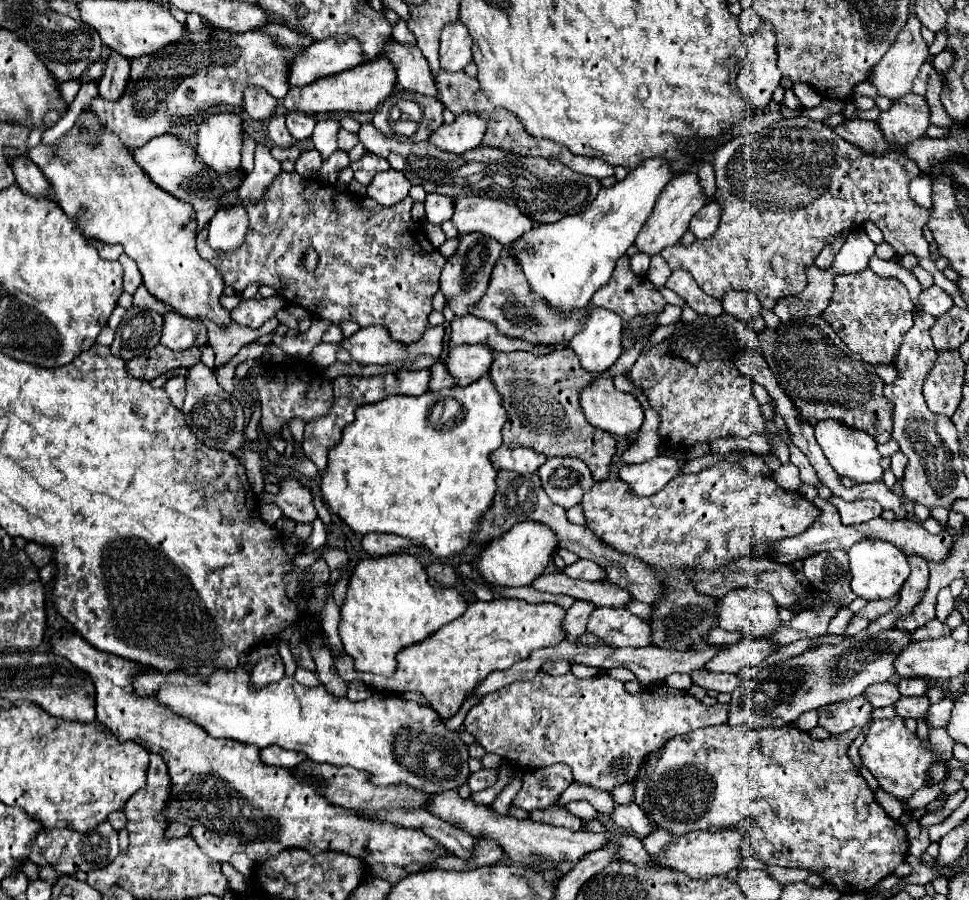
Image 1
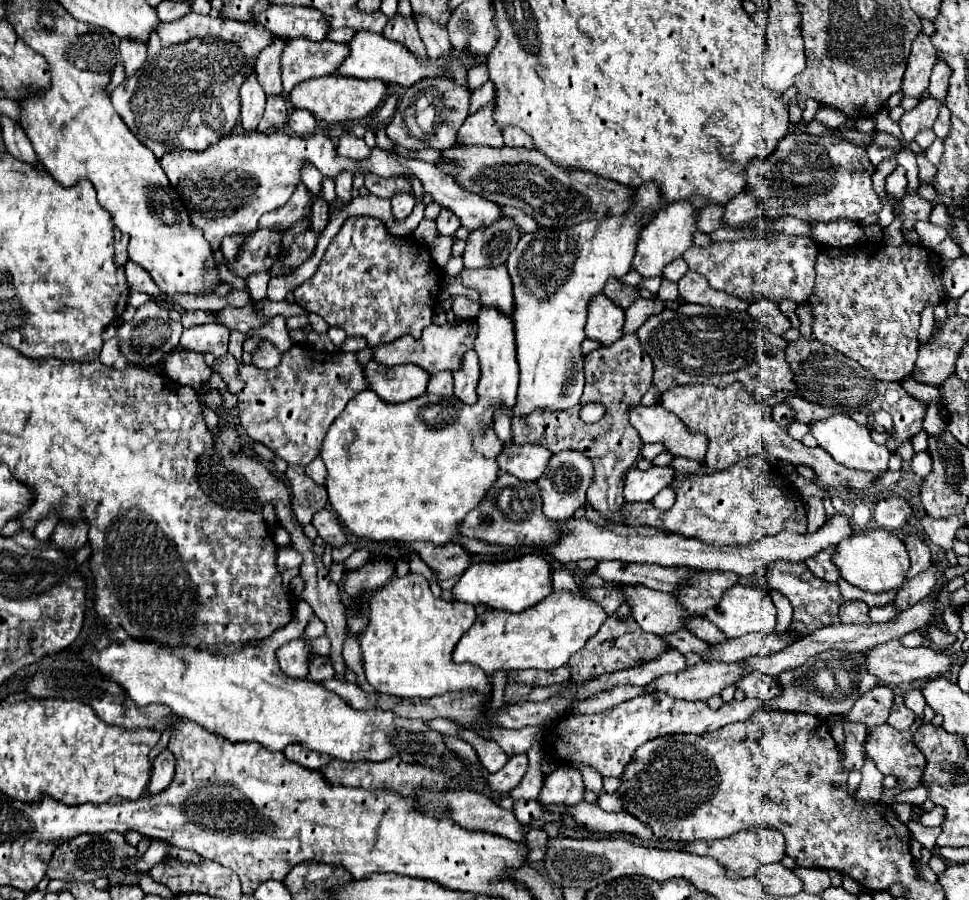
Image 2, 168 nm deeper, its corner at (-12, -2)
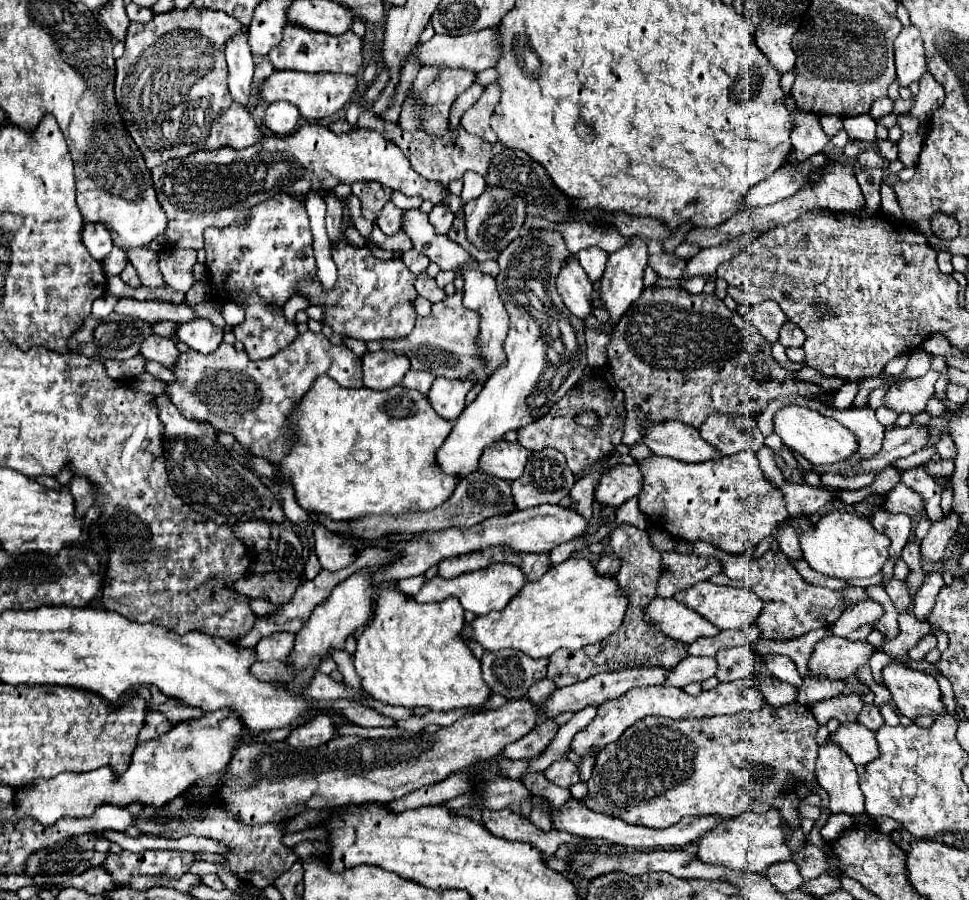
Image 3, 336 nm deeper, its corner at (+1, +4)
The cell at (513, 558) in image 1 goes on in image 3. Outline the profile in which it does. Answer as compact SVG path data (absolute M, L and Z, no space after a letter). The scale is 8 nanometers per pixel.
M495 564L495 566L485 568L485 570L465 572L465 574L457 576L457 578L451 578L451 580L435 576L435 578L427 580L423 584L423 588L411 598L417 600L417 602L443 602L449 596L457 596L465 610L469 610L469 612L473 612L477 616L483 616L483 614L487 614L491 610L503 610L507 606L507 602L517 594L517 590L523 588L525 582L527 580L523 578L523 572L517 566Z

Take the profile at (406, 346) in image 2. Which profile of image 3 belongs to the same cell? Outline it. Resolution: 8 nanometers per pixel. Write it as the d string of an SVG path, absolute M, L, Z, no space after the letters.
M455 292L453 296L433 304L431 314L418 317L415 328L409 336L401 340L383 340L383 348L387 352L399 352L407 354L411 360L411 370L419 372L431 372L433 376L443 378L459 378L459 380L471 380L473 384L485 384L485 360L481 356L479 344L479 314L467 310L461 304L461 294Z

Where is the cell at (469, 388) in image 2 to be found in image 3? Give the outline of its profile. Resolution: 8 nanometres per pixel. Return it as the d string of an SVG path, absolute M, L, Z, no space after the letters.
M435 378L431 390L427 392L427 400L441 418L455 420L465 410L465 396L471 390L471 386L471 382Z

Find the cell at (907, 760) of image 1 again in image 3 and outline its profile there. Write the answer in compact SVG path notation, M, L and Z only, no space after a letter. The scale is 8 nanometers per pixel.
M845 722L839 724L839 728L829 736L831 742L835 742L853 764L865 766L867 762L875 760L879 756L879 746L875 742L875 732L867 730L865 726L857 722Z

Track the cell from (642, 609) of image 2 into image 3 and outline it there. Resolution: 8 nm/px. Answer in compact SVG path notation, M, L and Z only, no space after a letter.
M655 598L645 610L645 618L663 634L689 644L701 636L717 636L721 632L703 616L681 606L673 598Z

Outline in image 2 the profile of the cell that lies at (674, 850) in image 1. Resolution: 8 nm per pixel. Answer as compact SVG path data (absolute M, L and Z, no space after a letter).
M760 828L758 832L738 832L738 836L730 836L724 840L714 840L714 842L686 842L684 850L690 854L698 854L698 856L710 856L714 858L724 870L726 876L734 878L734 880L742 880L748 876L754 876L760 866L764 864L772 864L772 862L780 862L786 854L784 854L784 836L776 830L764 830Z

